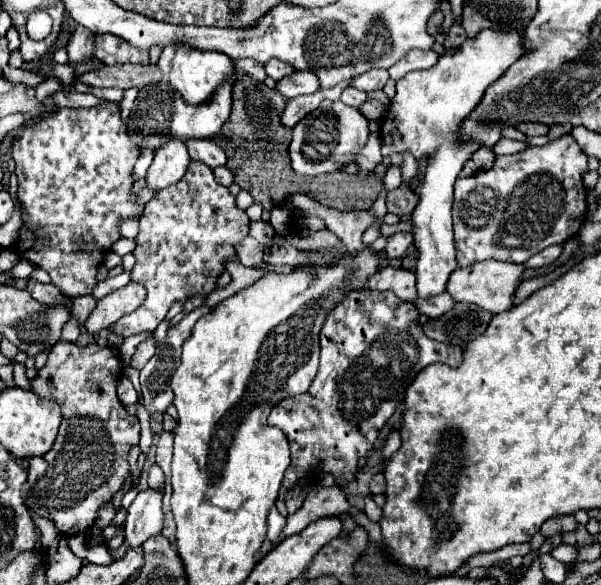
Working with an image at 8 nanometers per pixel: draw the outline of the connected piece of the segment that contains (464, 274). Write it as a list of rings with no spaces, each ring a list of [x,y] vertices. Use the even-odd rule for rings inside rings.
[[[479,261],[471,267],[459,267],[455,269],[455,273],[451,275],[451,279],[447,281],[447,293],[455,299],[455,301],[463,301],[463,303],[475,303],[485,311],[491,313],[501,313],[513,307],[513,299],[515,299],[515,291],[521,283],[521,277],[525,273],[525,265],[523,263],[507,263],[507,261]]]

